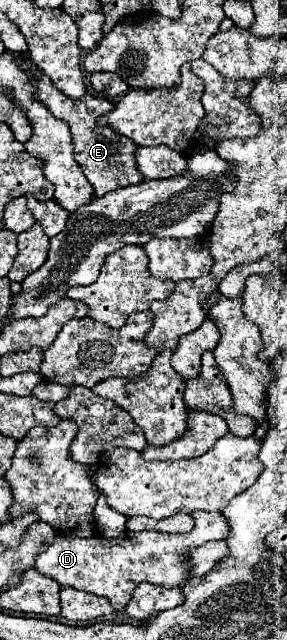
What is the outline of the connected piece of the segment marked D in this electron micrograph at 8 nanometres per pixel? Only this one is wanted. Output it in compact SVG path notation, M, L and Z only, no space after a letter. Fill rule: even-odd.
M193 513L195 529L185 535L171 535L159 531L125 531L115 539L91 537L91 539L75 539L75 537L57 537L47 551L37 557L37 571L45 577L51 577L59 583L59 587L81 589L99 597L105 597L115 611L123 611L131 599L133 587L141 581L161 585L161 587L179 587L187 579L187 551L195 549L207 541L225 539L227 537L227 521L223 521L221 513Z

